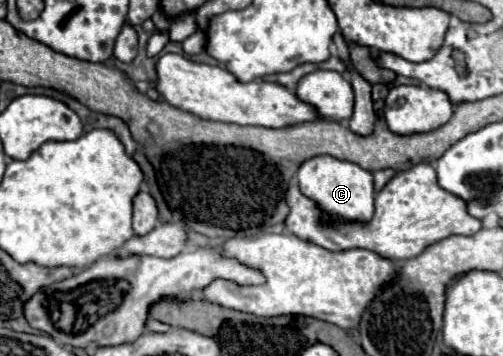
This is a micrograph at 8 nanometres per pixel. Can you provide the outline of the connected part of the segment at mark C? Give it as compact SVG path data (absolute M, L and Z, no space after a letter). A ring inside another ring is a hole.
M320 155L304 161L296 175L300 191L312 199L320 209L320 219L326 225L332 223L368 223L374 213L374 181L372 173L356 163L340 161L336 157Z

